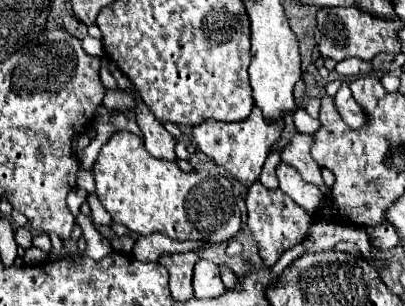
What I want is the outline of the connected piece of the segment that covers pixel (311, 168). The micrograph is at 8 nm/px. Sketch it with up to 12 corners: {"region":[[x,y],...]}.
{"region":[[297,133],[281,151],[281,161],[323,189],[321,167],[311,157],[313,135]]}

